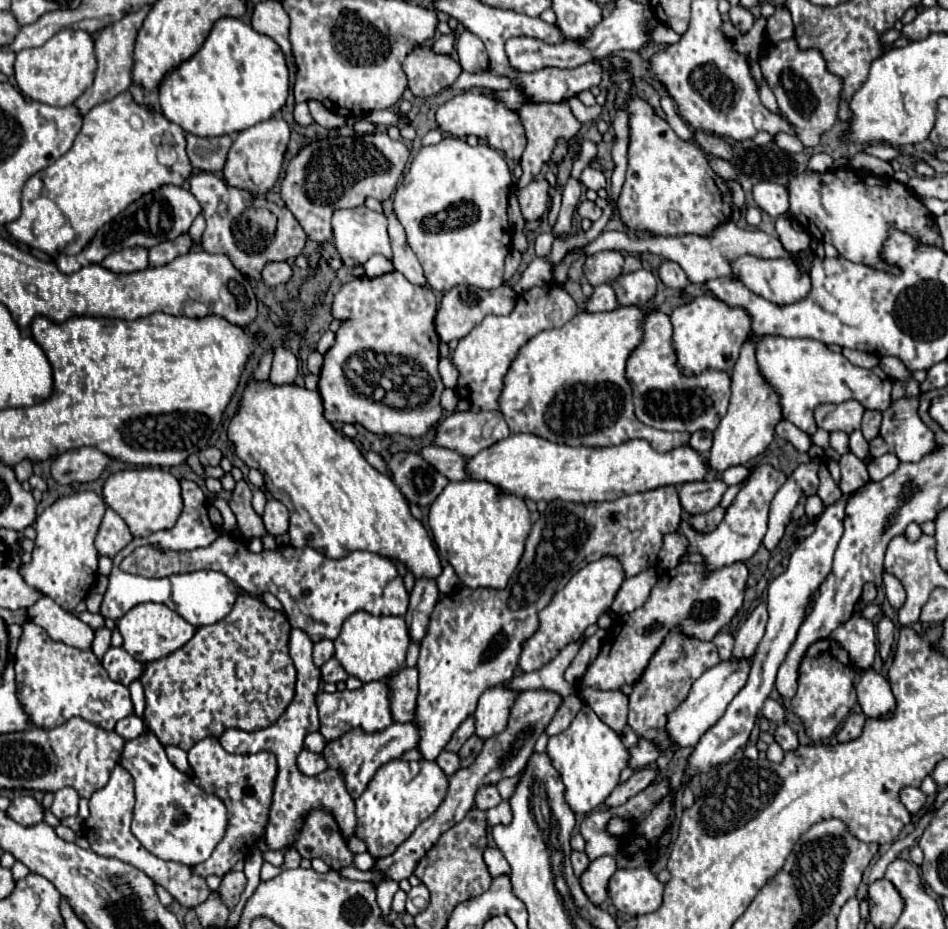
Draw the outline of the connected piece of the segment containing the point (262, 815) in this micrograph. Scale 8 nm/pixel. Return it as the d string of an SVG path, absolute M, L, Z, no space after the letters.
M204 738L190 748L188 762L194 770L194 784L210 794L216 794L228 808L228 830L224 840L206 862L194 866L194 872L204 878L210 874L224 876L238 860L246 860L250 856L250 852L256 848L256 840L264 834L276 778L276 758L270 752L242 756L230 754L220 746L218 738Z

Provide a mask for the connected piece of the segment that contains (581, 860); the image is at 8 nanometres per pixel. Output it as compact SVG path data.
M578 850L572 852L572 866L574 866L574 872L576 872L578 876L588 868L588 864L590 864L590 860L588 860L586 852L578 852Z

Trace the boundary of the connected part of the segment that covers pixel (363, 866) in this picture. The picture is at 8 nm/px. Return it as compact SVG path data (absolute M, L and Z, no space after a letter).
M368 852L364 854L356 854L354 858L354 866L360 868L360 870L372 870L376 866L376 858L372 858Z

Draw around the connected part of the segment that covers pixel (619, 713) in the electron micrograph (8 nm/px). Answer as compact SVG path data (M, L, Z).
M590 686L580 688L582 698L586 704L606 722L614 732L622 732L626 728L626 718L628 718L628 696L622 694L620 690L614 692L602 692L602 690L592 690Z

